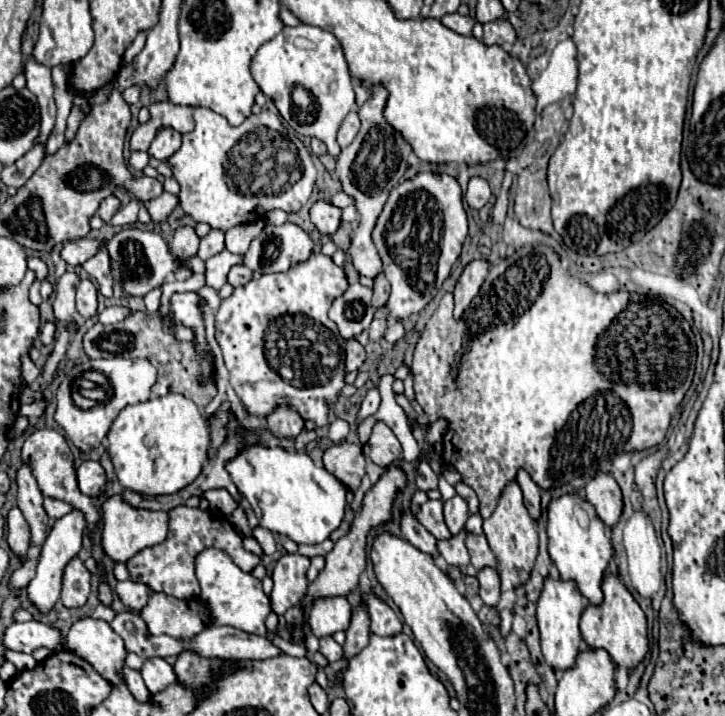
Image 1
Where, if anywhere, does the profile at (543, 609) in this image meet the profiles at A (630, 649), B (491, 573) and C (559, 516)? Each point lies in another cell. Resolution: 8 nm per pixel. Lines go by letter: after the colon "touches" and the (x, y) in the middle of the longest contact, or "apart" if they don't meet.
A: touches (579, 620)
B: apart
C: touches (577, 587)

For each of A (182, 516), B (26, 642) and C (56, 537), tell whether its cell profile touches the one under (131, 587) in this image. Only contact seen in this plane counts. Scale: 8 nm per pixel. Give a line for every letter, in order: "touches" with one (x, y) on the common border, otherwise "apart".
A: touches (141, 583)
B: apart
C: apart

